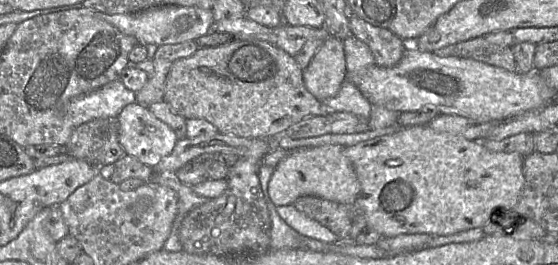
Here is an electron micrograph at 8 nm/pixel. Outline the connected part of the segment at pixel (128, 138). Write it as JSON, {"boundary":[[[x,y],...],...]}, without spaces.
{"boundary":[[[138,102],[125,106],[118,121],[119,140],[126,154],[152,168],[169,156],[179,141],[168,124]]]}

